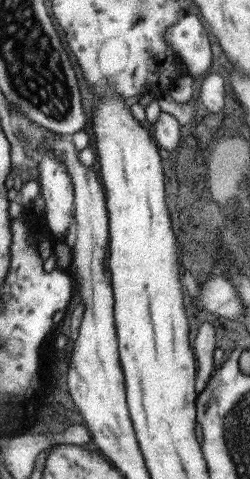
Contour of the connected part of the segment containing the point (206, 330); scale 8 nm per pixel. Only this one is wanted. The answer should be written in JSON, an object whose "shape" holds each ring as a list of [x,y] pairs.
{"shape":[[[202,324],[196,330],[196,336],[192,340],[192,350],[197,363],[196,378],[194,383],[194,390],[198,394],[212,374],[213,364],[213,350],[214,350],[214,328],[210,324]]]}

